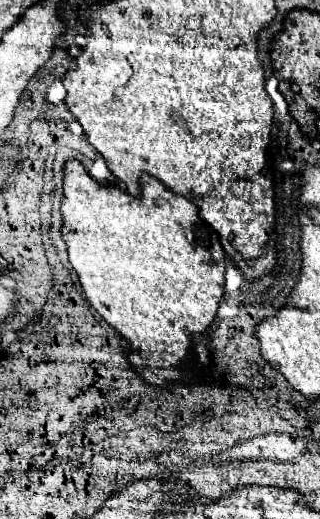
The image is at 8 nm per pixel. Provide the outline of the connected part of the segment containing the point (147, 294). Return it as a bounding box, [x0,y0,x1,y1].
[61,161,225,387]

